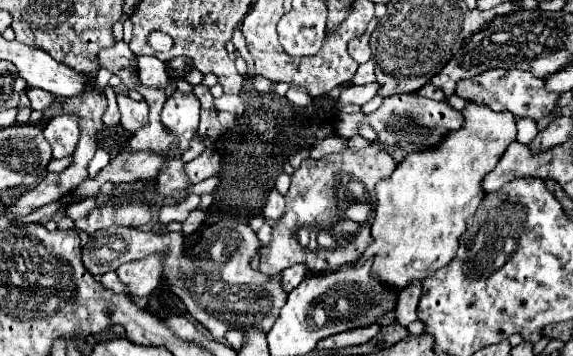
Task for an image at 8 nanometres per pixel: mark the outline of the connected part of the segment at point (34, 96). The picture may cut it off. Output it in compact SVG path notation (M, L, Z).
M27 87L25 93L27 93L27 97L29 97L31 109L37 109L37 111L43 111L45 107L49 107L49 105L55 101L55 95L49 95L47 91L41 91L41 89L37 89L37 87Z

